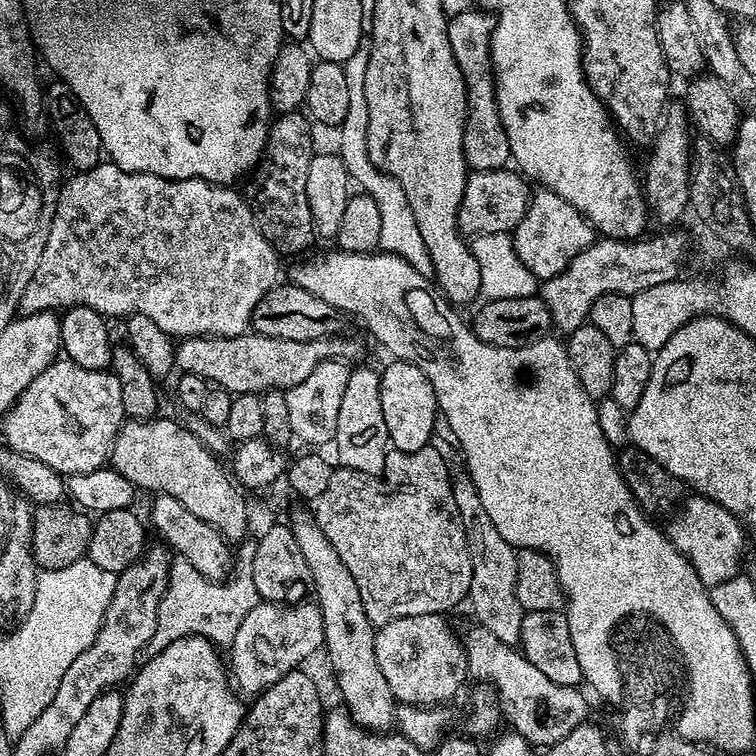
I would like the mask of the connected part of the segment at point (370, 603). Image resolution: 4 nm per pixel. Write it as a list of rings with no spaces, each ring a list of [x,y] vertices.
[[[429,446],[417,452],[389,451],[384,470],[379,476],[373,478],[362,474],[358,470],[337,467],[333,471],[330,483],[326,490],[314,501],[314,515],[316,525],[326,534],[326,538],[338,550],[338,558],[346,562],[346,570],[350,570],[351,577],[358,584],[358,590],[362,594],[362,606],[366,610],[366,618],[370,618],[373,626],[379,626],[386,622],[394,622],[394,618],[406,618],[414,614],[448,614],[451,608],[456,608],[465,603],[470,590],[470,578],[472,577],[472,563],[468,553],[466,534],[463,533],[462,522],[458,510],[455,508],[454,494],[452,493],[453,477],[448,477],[448,464],[444,461],[442,453],[436,446]]]

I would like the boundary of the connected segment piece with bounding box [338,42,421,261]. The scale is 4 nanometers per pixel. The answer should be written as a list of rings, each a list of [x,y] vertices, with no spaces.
[[[365,42],[350,54],[350,58],[343,65],[346,74],[347,87],[350,93],[350,106],[347,107],[346,118],[342,119],[338,127],[340,133],[340,149],[338,155],[346,166],[349,177],[355,187],[361,192],[369,192],[378,202],[378,211],[382,213],[382,238],[380,248],[392,256],[403,256],[406,260],[415,259],[414,248],[421,247],[420,235],[415,230],[413,212],[404,200],[402,186],[390,174],[378,170],[374,162],[370,162],[370,154],[366,146],[367,127],[370,126],[370,114],[366,110],[366,66],[370,66],[371,43]]]

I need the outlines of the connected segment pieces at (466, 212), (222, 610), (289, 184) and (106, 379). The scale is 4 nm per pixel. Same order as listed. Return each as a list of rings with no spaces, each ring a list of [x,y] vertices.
[[[508,166],[481,172],[473,171],[469,175],[468,185],[462,194],[462,206],[458,210],[460,231],[468,238],[499,232],[515,233],[518,222],[522,222],[522,218],[528,213],[529,199],[529,181],[519,171]]]
[[[173,559],[168,571],[168,588],[158,606],[154,638],[150,638],[147,651],[154,653],[166,650],[170,642],[178,642],[183,636],[204,636],[217,646],[231,645],[234,634],[238,634],[238,626],[242,626],[242,618],[246,618],[246,614],[250,614],[250,610],[261,603],[258,590],[254,590],[252,575],[234,576],[227,582],[207,580],[198,574],[198,570],[194,570],[194,566],[190,566],[190,562]]]
[[[303,111],[286,112],[277,115],[271,121],[268,130],[268,141],[264,143],[264,152],[260,156],[260,162],[252,169],[249,182],[242,188],[242,195],[256,219],[258,230],[276,247],[277,253],[299,257],[307,253],[314,241],[314,229],[312,215],[310,214],[310,202],[306,202],[306,174],[310,170],[310,162],[314,155],[312,149],[312,128],[314,124]]]
[[[58,358],[34,378],[3,420],[7,447],[69,476],[92,473],[109,461],[114,438],[126,417],[116,375],[110,370],[88,371],[73,360]]]

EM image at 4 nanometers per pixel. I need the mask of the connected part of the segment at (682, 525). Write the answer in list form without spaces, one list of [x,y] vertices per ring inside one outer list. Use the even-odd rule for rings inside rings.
[[[695,494],[689,497],[680,512],[673,514],[668,528],[666,524],[666,535],[672,545],[694,566],[704,587],[711,590],[718,586],[718,582],[726,582],[726,578],[741,575],[740,559],[744,556],[746,529],[734,514],[730,514],[730,510],[718,506],[714,501]]]

